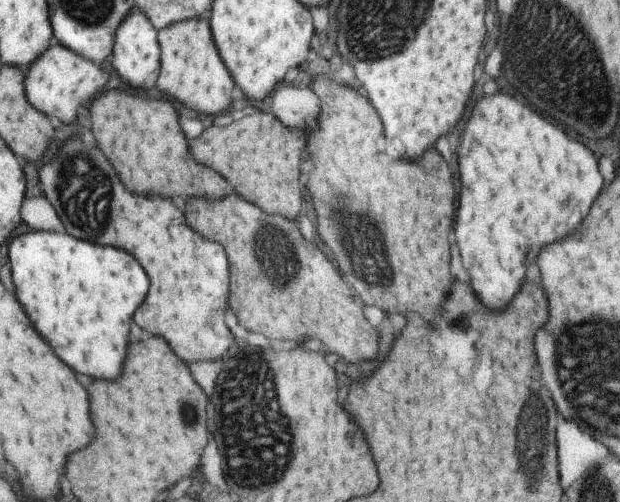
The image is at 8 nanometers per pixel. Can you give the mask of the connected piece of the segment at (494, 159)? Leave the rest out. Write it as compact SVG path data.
M509 95L483 97L471 113L459 151L459 177L463 197L459 197L459 225L455 227L455 243L459 247L463 267L471 277L477 299L491 311L501 311L517 295L527 265L551 241L559 241L573 233L589 215L603 179L595 163L595 155L575 139L569 139L561 127L539 117L529 107Z

